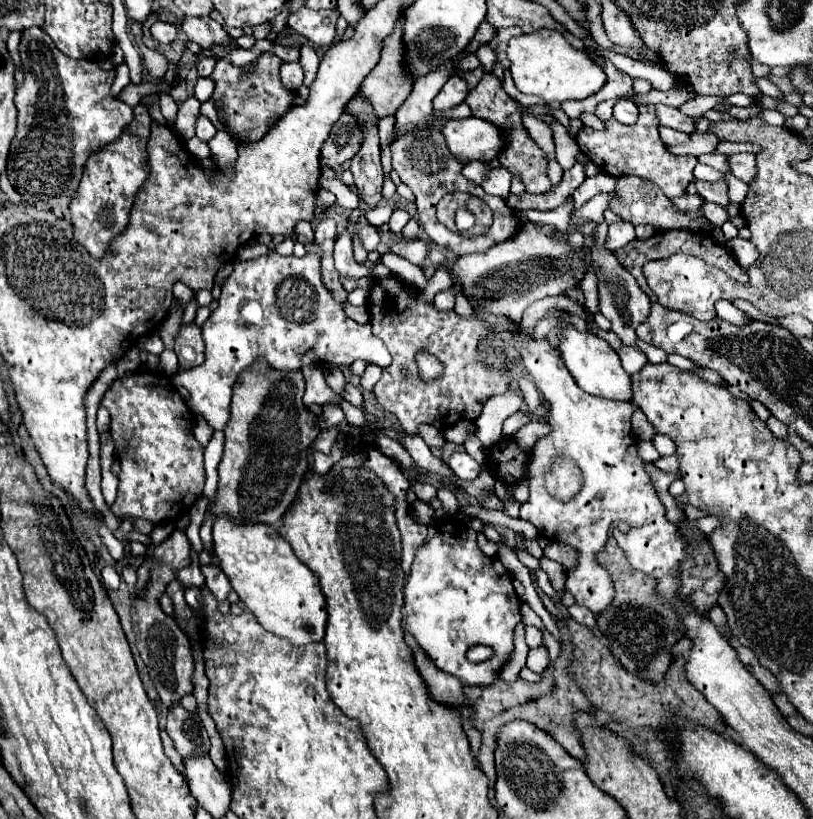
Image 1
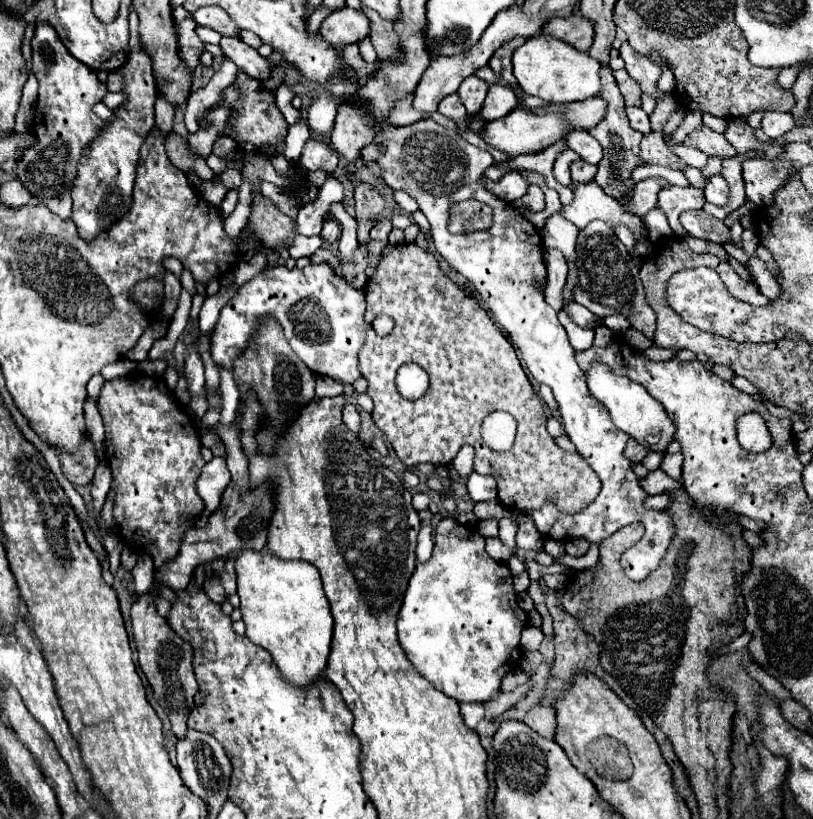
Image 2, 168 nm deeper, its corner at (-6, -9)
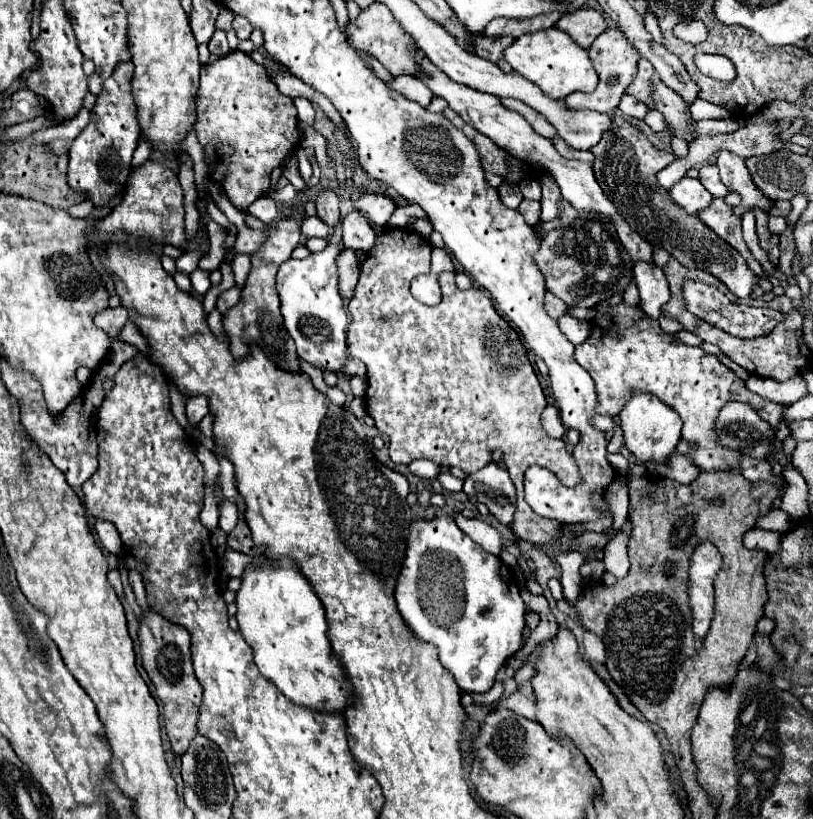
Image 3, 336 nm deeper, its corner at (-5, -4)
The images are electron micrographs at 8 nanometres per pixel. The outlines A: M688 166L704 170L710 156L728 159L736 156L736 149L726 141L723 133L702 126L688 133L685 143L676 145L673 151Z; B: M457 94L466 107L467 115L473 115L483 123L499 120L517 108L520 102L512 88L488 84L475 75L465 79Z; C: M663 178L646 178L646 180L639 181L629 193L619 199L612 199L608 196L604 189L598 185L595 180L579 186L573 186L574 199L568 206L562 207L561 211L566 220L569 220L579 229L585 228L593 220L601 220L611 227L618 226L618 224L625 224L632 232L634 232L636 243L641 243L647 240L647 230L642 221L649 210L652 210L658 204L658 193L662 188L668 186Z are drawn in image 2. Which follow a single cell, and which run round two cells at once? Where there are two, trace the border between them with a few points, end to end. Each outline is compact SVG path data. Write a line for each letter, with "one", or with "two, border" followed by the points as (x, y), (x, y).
A: two, border (684, 145), (695, 147), (709, 156)
B: two, border (489, 84), (484, 101), (476, 116)
C: two, border (617, 199), (616, 201), (625, 211), (629, 211), (641, 218)

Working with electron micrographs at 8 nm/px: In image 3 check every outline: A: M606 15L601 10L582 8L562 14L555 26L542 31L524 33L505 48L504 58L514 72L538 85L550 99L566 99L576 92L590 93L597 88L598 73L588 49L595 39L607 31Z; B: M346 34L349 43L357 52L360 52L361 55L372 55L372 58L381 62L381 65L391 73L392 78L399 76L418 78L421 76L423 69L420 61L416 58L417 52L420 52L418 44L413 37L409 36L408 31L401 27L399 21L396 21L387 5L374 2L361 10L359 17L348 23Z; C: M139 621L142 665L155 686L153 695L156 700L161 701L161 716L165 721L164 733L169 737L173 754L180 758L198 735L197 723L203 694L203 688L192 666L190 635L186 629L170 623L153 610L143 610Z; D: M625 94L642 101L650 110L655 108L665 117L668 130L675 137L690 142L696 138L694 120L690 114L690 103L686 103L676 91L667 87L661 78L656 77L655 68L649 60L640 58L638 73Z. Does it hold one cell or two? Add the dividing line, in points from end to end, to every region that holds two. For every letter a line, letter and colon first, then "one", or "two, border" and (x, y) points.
A: two, border (553, 26), (564, 30), (587, 50)
B: one
C: one
D: two, border (655, 77), (651, 80), (651, 95), (654, 107)

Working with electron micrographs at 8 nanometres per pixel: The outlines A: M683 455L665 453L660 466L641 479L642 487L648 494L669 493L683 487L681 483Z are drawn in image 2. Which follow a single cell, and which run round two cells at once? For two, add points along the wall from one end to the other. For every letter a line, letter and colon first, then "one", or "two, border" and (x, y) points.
A: two, border (658, 467), (672, 478), (680, 481)

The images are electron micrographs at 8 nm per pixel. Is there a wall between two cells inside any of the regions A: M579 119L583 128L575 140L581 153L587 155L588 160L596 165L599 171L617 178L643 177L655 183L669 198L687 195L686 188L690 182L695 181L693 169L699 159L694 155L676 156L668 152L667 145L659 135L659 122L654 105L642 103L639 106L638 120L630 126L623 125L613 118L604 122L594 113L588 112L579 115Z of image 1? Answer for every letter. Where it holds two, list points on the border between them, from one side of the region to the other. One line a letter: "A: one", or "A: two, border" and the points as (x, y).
A: two, border (605, 122), (601, 129), (583, 127)

